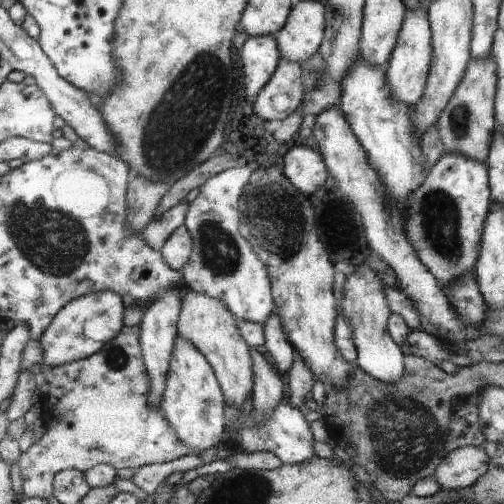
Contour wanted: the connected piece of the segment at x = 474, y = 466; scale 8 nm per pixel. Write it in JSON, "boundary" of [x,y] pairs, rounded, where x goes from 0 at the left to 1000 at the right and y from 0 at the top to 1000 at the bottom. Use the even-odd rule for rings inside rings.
{"boundary":[[[913,887],[877,911],[859,944],[881,972],[917,972],[956,948],[972,923],[954,887]]]}

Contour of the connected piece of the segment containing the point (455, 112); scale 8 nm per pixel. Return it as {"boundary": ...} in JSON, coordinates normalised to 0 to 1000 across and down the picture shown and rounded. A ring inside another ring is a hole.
{"boundary":[[[976,111],[968,115],[938,115],[929,119],[921,151],[901,179],[897,194],[869,232],[869,266],[881,290],[883,304],[917,306],[937,317],[948,317],[964,329],[968,290],[976,266],[984,258],[982,198],[984,190],[984,123]]]}

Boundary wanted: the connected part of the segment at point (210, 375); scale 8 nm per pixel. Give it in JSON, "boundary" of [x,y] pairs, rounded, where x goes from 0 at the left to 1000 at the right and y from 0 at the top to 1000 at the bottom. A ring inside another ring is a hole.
{"boundary":[[[357,667],[345,694],[333,766],[321,798],[327,829],[345,845],[357,877],[377,897],[409,897],[444,873],[446,782],[415,714],[381,679]]]}

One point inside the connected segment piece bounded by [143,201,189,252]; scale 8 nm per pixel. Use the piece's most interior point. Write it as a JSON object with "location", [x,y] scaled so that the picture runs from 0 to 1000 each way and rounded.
{"location":[323,452]}

